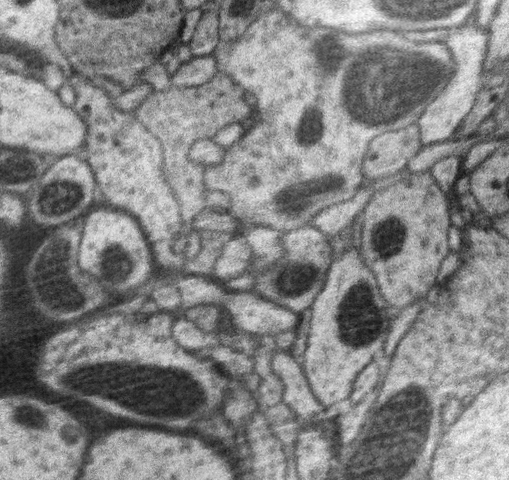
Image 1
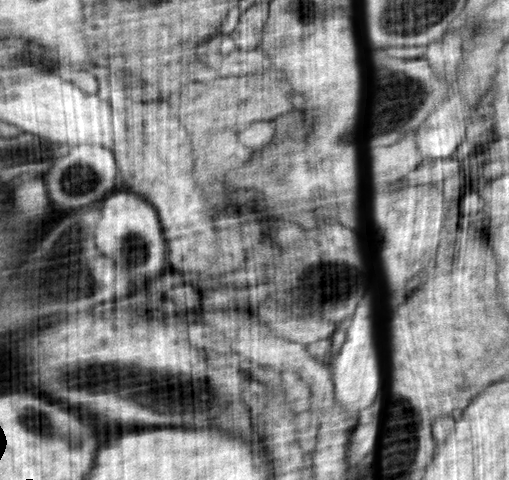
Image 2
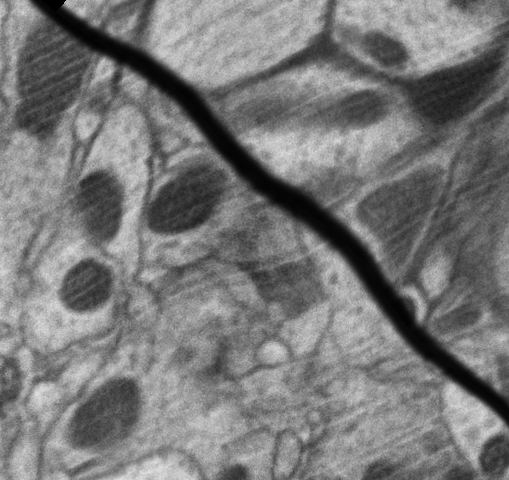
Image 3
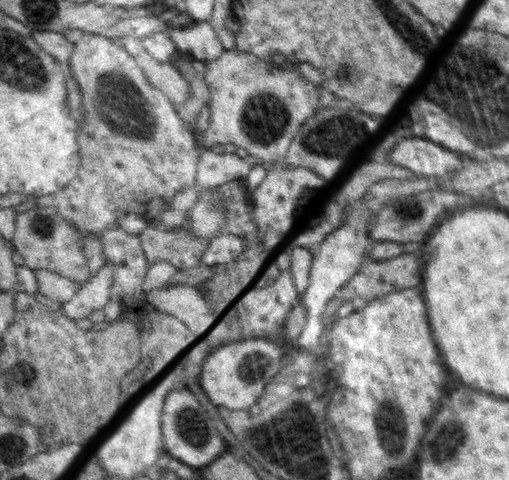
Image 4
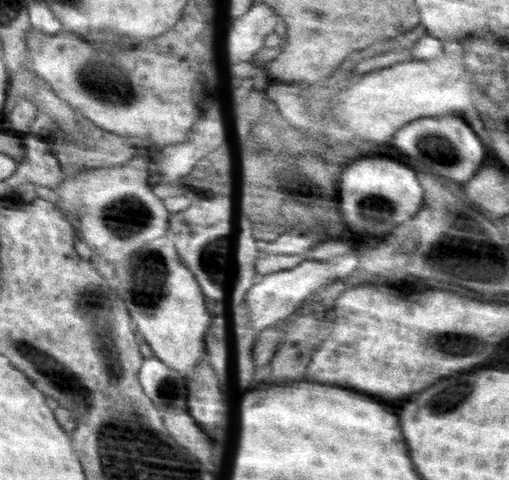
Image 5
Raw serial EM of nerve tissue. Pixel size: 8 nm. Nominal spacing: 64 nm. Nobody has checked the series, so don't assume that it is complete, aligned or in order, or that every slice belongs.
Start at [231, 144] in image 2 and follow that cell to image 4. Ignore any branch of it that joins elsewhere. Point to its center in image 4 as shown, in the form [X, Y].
[184, 300]

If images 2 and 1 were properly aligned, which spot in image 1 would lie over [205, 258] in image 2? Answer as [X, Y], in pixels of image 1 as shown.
[185, 256]

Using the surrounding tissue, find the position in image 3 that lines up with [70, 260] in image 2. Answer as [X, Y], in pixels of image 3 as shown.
[390, 234]

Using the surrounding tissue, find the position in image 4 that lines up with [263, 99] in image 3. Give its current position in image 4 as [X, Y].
[411, 321]

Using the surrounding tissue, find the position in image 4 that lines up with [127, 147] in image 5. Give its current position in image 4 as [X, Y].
[193, 127]

